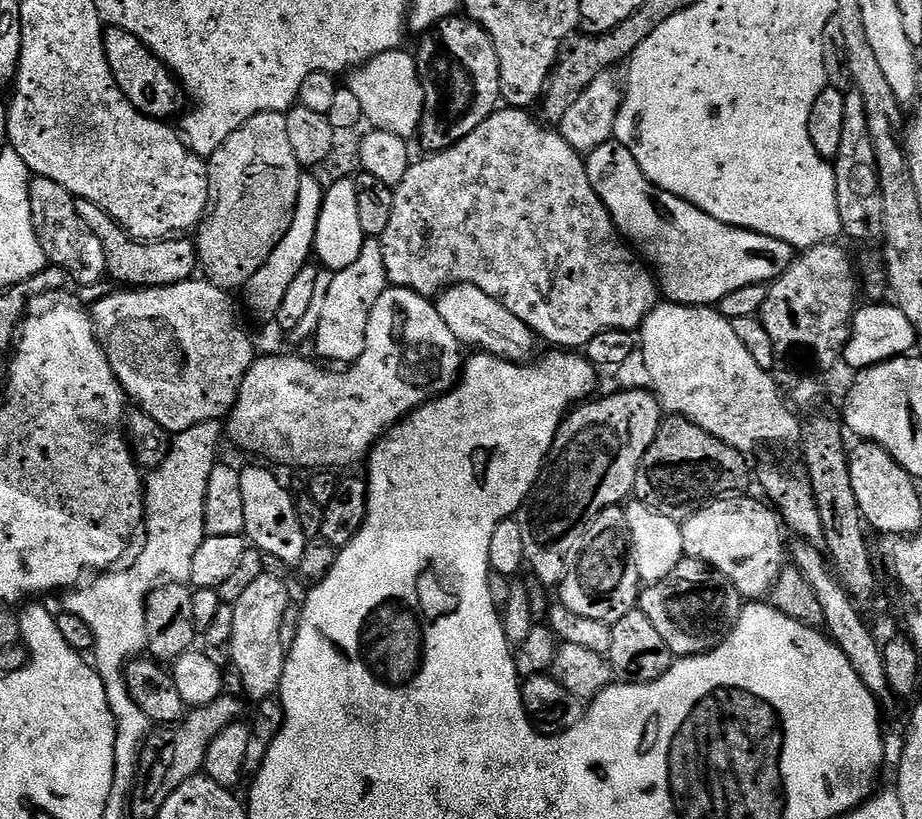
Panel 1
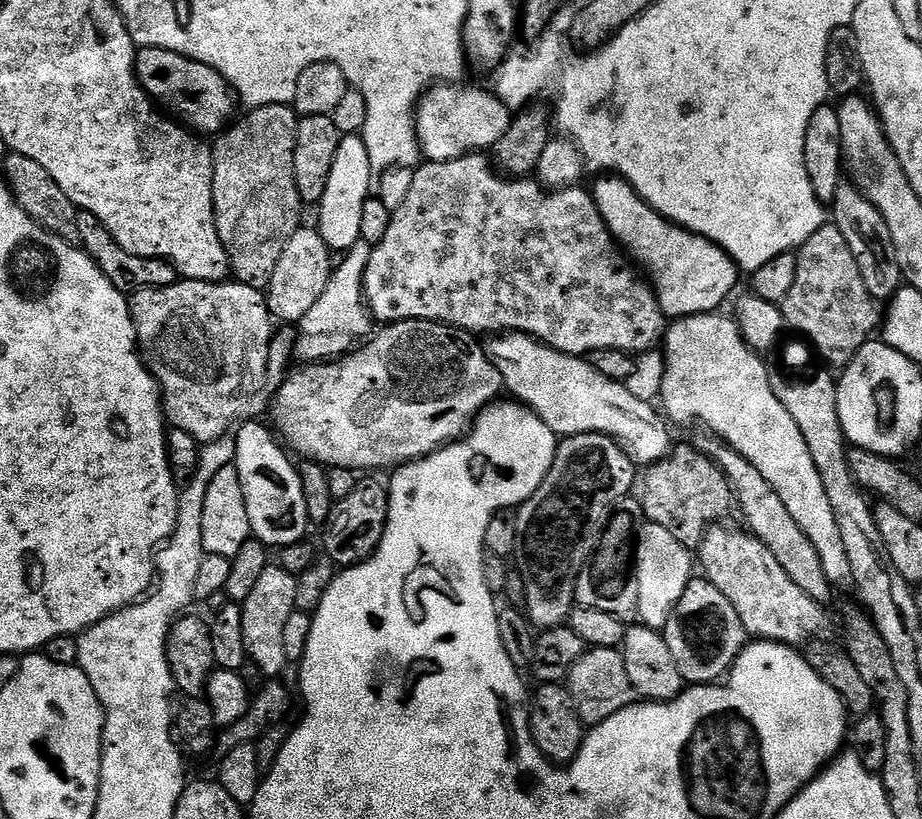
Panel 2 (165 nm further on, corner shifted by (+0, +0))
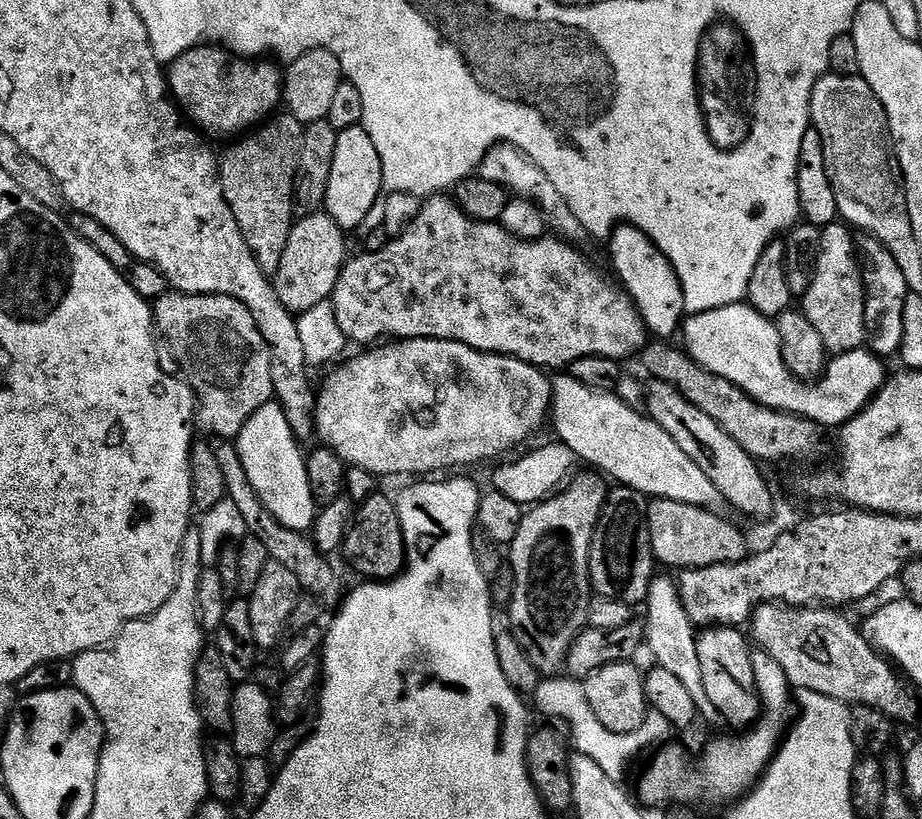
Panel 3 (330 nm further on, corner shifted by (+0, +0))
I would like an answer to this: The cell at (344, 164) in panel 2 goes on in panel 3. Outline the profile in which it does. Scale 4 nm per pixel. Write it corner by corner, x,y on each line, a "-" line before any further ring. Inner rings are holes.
362,126
340,132
324,203
328,215
334,218
338,227
345,230
358,227
371,214
372,207
381,203
386,188
383,171
384,163
378,158
378,150
374,150
374,142
370,142
370,134
366,134

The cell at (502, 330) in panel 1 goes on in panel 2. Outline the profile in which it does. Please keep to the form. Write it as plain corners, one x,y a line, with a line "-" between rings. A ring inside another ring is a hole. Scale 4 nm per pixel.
525,332
496,334
489,340
492,341
486,344
486,351
502,374
505,389
509,393
512,391
516,395
513,397
519,403
531,408
538,418
542,418
542,422
546,422
546,426
550,426
550,430
555,432
557,437
577,436
591,432
611,436
624,449
624,453
640,466
654,465
668,455
670,443
668,444
667,426
669,425
665,417
659,411
656,413
646,401
639,400
628,389
627,383
606,378
606,374
598,374
598,370
594,370
594,366
590,366
587,359
554,350
550,345
528,336

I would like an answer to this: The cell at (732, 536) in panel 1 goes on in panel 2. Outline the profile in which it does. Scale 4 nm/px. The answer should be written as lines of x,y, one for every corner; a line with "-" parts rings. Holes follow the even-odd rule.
724,527
709,528
698,549
698,564
704,567
703,579
730,598
730,606
738,610
745,633
757,641
771,640
789,646
804,646
823,637
820,635
828,624
828,616
822,605
790,582
790,574
778,566
778,558
757,536

